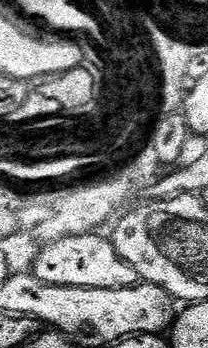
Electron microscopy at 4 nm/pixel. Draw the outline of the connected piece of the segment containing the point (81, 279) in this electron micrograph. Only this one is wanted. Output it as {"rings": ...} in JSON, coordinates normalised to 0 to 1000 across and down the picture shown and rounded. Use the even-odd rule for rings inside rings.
{"rings":[[[481,670],[385,678],[327,678],[255,698],[212,698],[173,733],[173,759],[144,767],[149,787],[183,796],[221,819],[298,819],[303,825],[428,825],[433,830],[606,830],[649,825],[678,796],[644,773],[567,739],[567,716],[548,716],[534,684],[500,687]]]}

